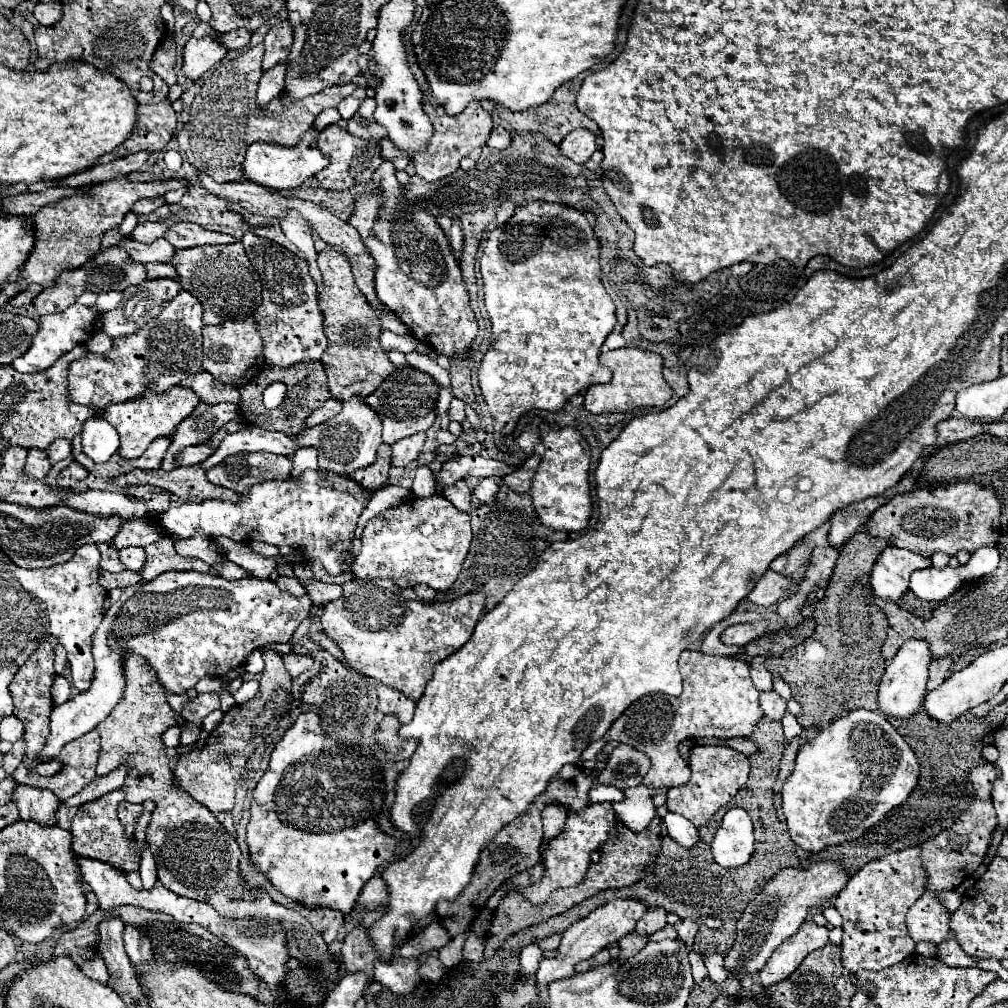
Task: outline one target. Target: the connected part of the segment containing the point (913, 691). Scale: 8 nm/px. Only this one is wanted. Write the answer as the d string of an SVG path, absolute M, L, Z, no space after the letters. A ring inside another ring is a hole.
M911 639L907 641L897 655L891 659L891 663L885 669L885 675L879 683L879 709L885 717L895 717L895 719L909 719L913 717L917 711L923 709L923 701L925 701L925 683L927 683L927 669L931 663L931 653L929 653L929 645L925 641L917 641Z

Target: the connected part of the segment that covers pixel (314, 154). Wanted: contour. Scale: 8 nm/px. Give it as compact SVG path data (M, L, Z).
M309 129L295 147L281 147L281 145L271 145L271 143L249 145L245 153L245 161L241 163L243 179L249 183L275 189L275 191L299 187L303 181L307 181L309 177L313 177L317 171L321 171L327 165L327 159L317 147L317 135L319 135L317 131Z

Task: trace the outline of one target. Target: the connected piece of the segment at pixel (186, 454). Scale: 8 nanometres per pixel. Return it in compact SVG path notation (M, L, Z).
M219 429L213 435L213 439L209 439L207 443L191 445L191 447L183 449L181 453L177 453L177 465L199 465L201 461L205 461L217 449L217 445L221 443L221 437L225 437L225 435L227 435L227 431Z

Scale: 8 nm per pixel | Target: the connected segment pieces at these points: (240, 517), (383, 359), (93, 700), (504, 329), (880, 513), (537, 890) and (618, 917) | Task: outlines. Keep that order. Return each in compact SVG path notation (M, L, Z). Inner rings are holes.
M307 469L299 477L285 481L255 483L239 501L209 499L203 503L183 503L181 507L169 507L155 515L155 519L173 541L189 539L197 531L207 537L229 537L239 543L265 541L279 547L285 561L319 561L329 575L337 577L351 567L355 525L373 493L357 485L349 475Z
M321 251L319 269L323 273L323 281L327 287L319 307L325 317L323 327L329 339L329 345L321 357L321 363L325 365L329 377L329 391L333 397L341 401L353 395L367 397L369 393L373 393L373 389L377 389L377 385L381 385L381 381L389 377L389 373L395 371L393 363L379 345L379 317L375 309L367 303L365 295L357 289L351 273L351 263L347 257L339 255L337 251Z
M169 571L169 573L161 573L149 583L137 583L133 587L125 587L119 601L105 611L103 621L93 635L95 673L93 673L91 687L87 691L81 691L77 697L69 699L67 703L55 705L51 713L51 733L47 737L45 753L41 753L41 757L53 759L61 751L61 745L93 731L95 725L107 719L113 707L123 699L127 687L125 681L127 653L141 655L157 673L157 679L167 693L183 695L187 689L195 687L195 683L207 675L221 677L241 667L245 659L251 655L251 651L265 643L289 643L301 619L309 615L311 605L313 601L307 595L291 597L289 593L277 589L277 585L269 579L247 577L239 581L227 581L223 577L209 575L209 573L203 575L197 571Z
M533 201L533 203L525 203L521 207L515 209L515 215L503 225L497 227L487 243L485 243L485 251L479 259L479 267L481 267L481 275L483 275L483 289L485 289L485 309L487 309L487 317L493 323L493 347L489 349L489 353L483 357L483 363L479 367L479 385L481 385L481 393L483 399L489 407L489 413L493 417L493 429L495 433L501 435L509 435L513 433L519 417L531 409L545 409L545 411L559 411L569 397L587 391L591 385L595 383L609 383L611 381L611 373L609 369L601 367L597 357L599 357L599 349L605 343L607 335L613 331L617 319L615 319L615 305L609 297L609 293L605 291L603 283L601 283L601 267L599 267L599 239L595 237L585 213L577 211L577 209L567 209L565 205L553 205L553 203L545 203L545 201Z
M955 483L933 491L915 489L879 507L869 519L867 529L873 537L883 537L895 547L921 553L923 557L933 557L935 553L955 557L961 549L975 553L979 547L995 547L999 543L999 507L997 495L975 483Z
M591 803L589 807L585 807L579 813L571 813L567 817L563 833L559 837L555 837L553 841L549 841L549 845L541 845L545 877L537 885L525 887L521 891L525 895L525 899L529 899L531 905L543 905L547 901L547 897L551 895L551 891L555 891L559 887L573 887L573 885L581 883L591 865L591 853L599 851L605 845L613 823L615 823L615 811L613 811L611 803Z
M615 899L609 901L601 907L597 907L595 911L591 911L585 919L577 921L573 927L567 929L567 933L561 939L559 945L559 955L555 959L543 959L541 967L537 971L537 995L543 1003L549 1003L549 983L557 981L557 979L567 979L575 975L575 965L583 959L589 959L591 955L599 953L601 949L605 949L607 945L617 943L621 937L629 935L635 931L635 923L649 911L649 905L645 905L643 901L635 901L635 899Z

